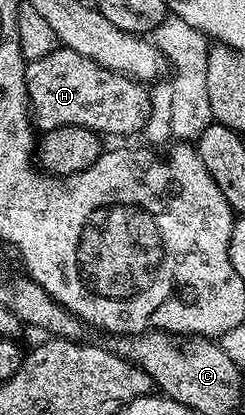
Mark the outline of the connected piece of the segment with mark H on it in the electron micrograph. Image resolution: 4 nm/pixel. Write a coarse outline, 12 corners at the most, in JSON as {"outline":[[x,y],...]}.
{"outline":[[60,48],[27,62],[43,132],[139,134],[144,83]]}

